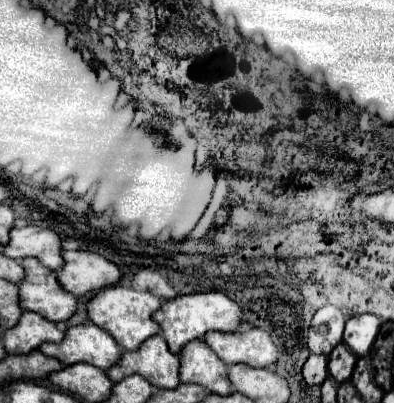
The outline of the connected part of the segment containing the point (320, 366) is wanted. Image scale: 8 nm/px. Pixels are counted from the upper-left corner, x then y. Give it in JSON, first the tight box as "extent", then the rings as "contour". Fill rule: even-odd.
{"extent":[302,354,326,386],"contour":[[[312,354],[306,364],[302,366],[302,376],[304,376],[304,382],[308,386],[314,386],[314,384],[322,384],[326,380],[326,356],[324,354]]]}

